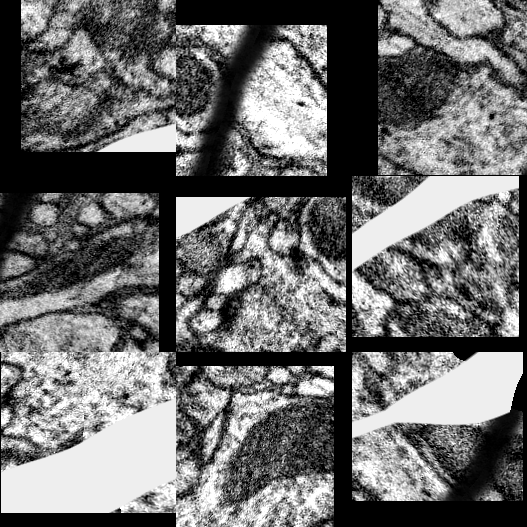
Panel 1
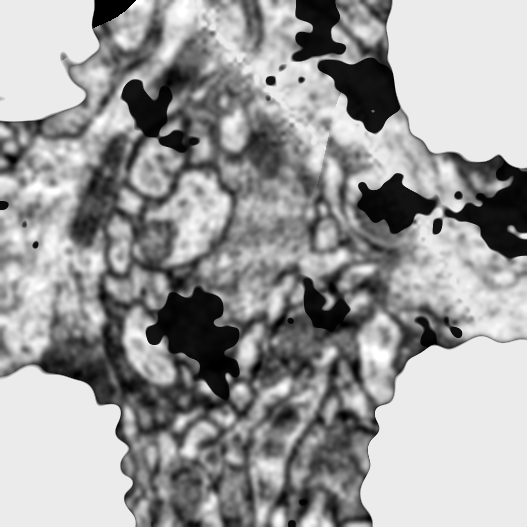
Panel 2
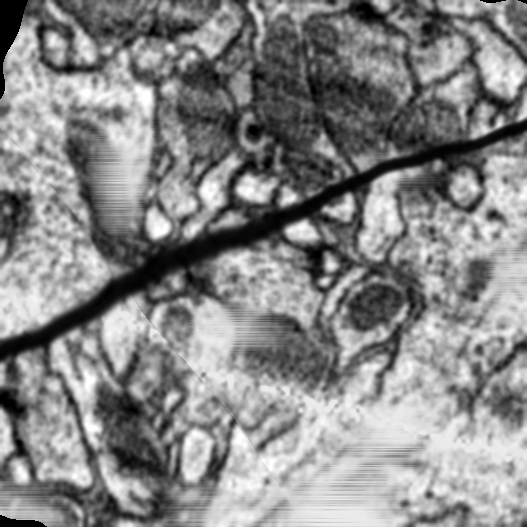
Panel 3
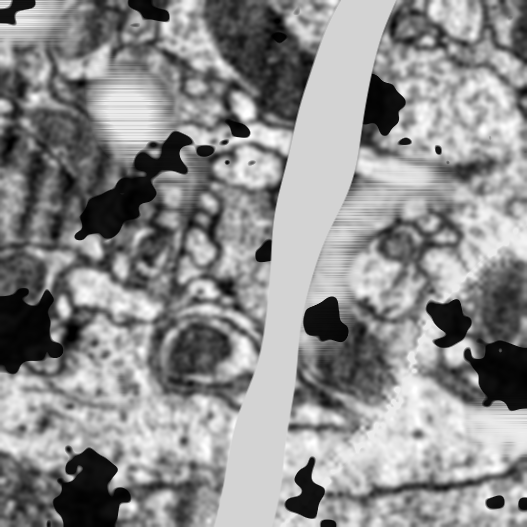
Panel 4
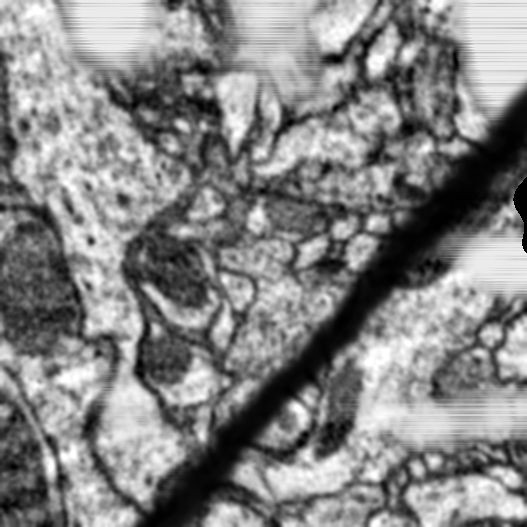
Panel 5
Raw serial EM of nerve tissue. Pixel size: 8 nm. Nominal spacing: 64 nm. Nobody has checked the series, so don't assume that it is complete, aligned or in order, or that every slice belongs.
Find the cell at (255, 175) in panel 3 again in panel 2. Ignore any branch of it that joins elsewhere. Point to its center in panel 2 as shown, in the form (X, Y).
(201, 432)

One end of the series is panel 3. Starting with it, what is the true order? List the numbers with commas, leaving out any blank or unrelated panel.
3, 4, 1, 2, 5

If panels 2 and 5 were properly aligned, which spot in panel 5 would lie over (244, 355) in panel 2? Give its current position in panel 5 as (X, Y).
(306, 257)

